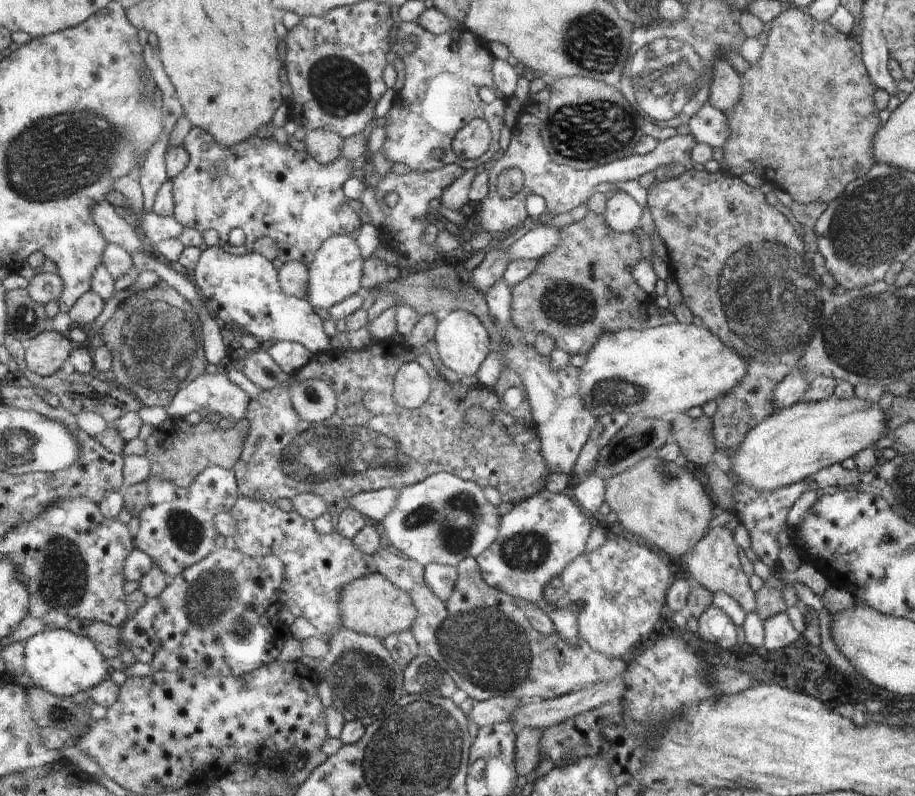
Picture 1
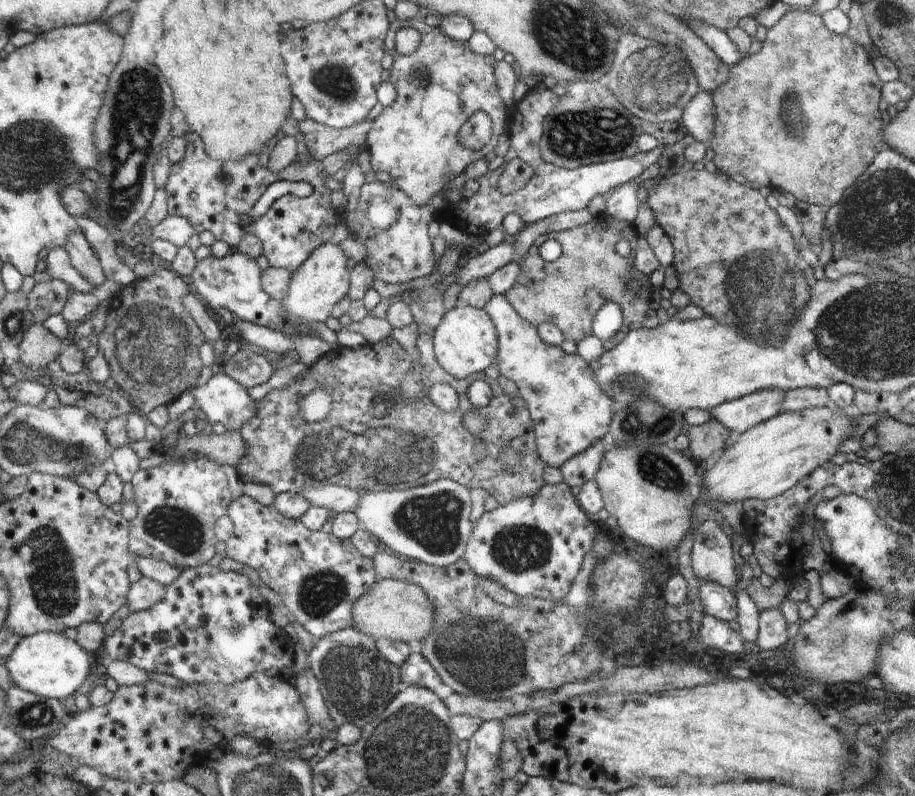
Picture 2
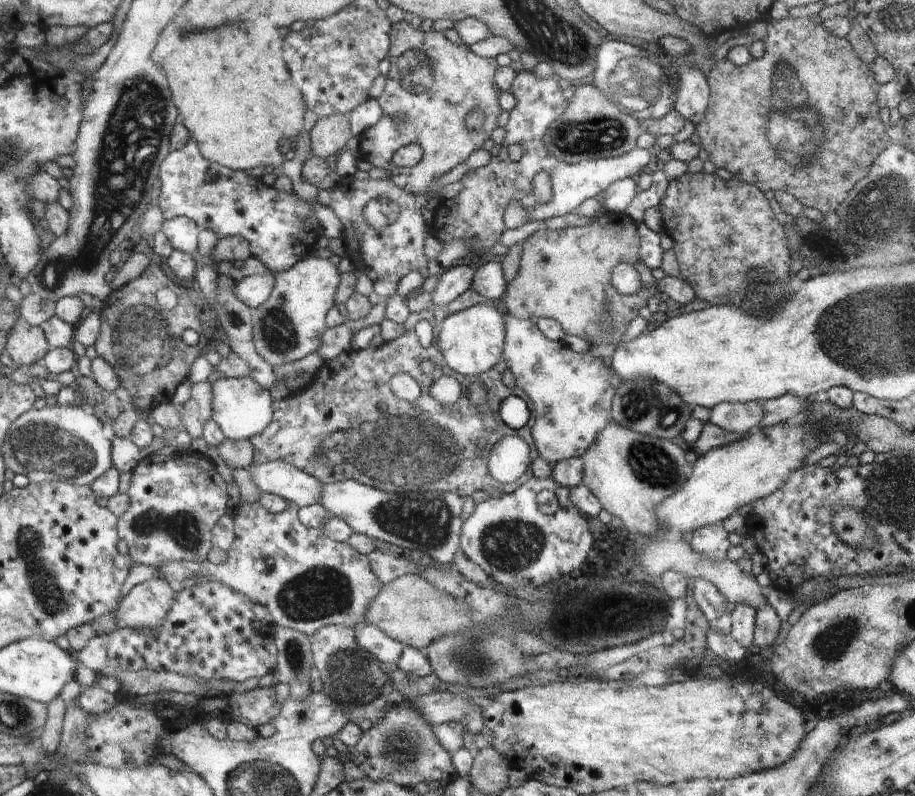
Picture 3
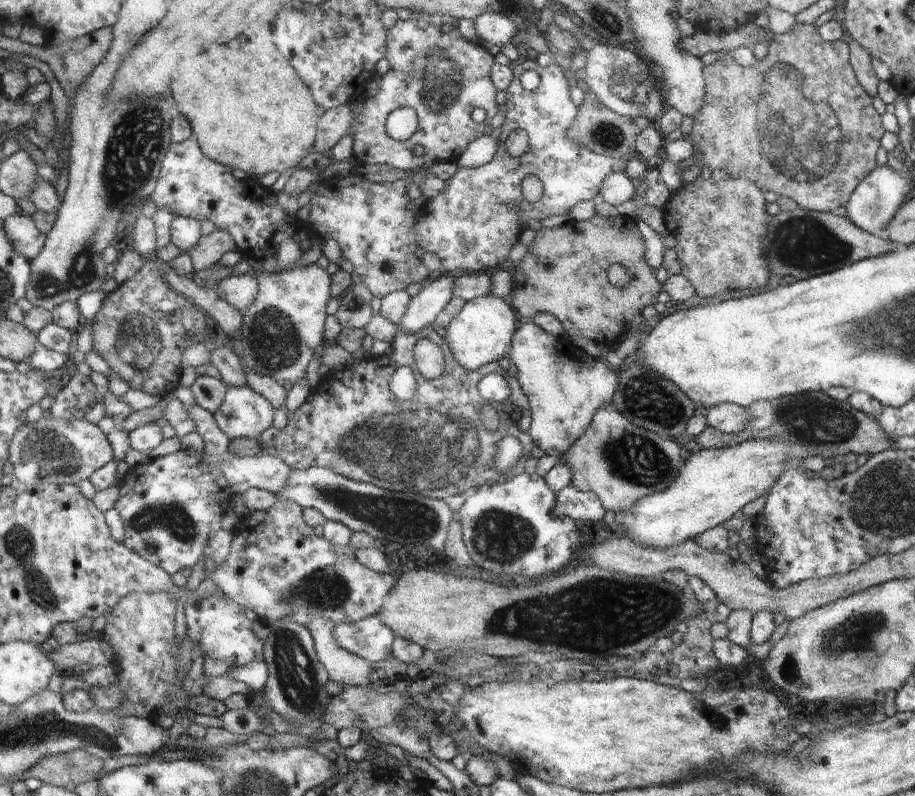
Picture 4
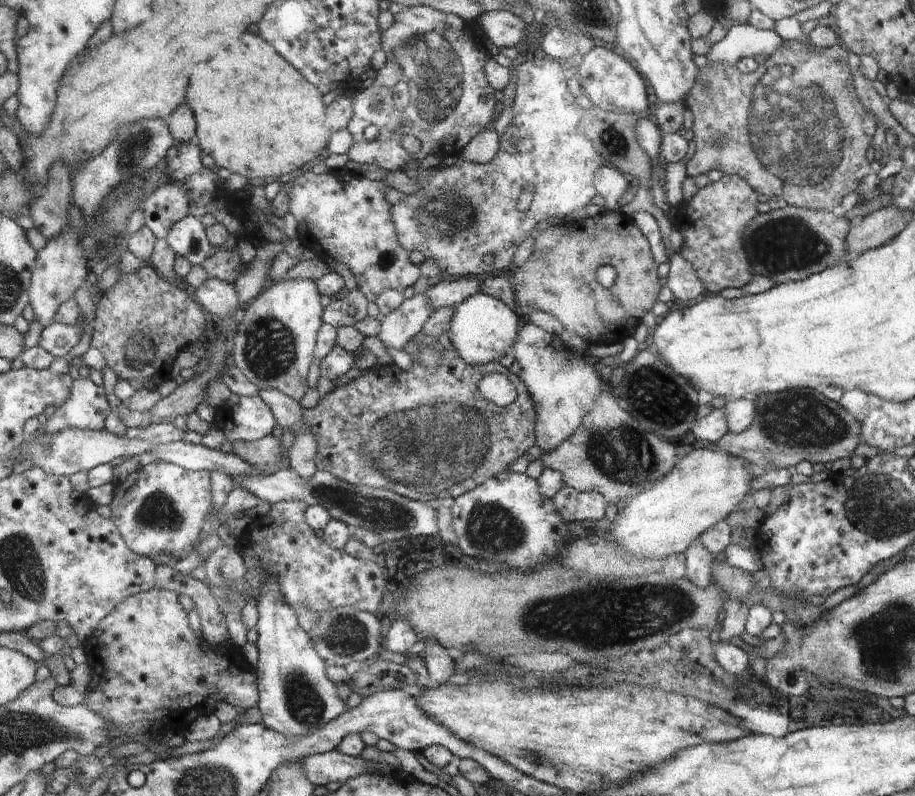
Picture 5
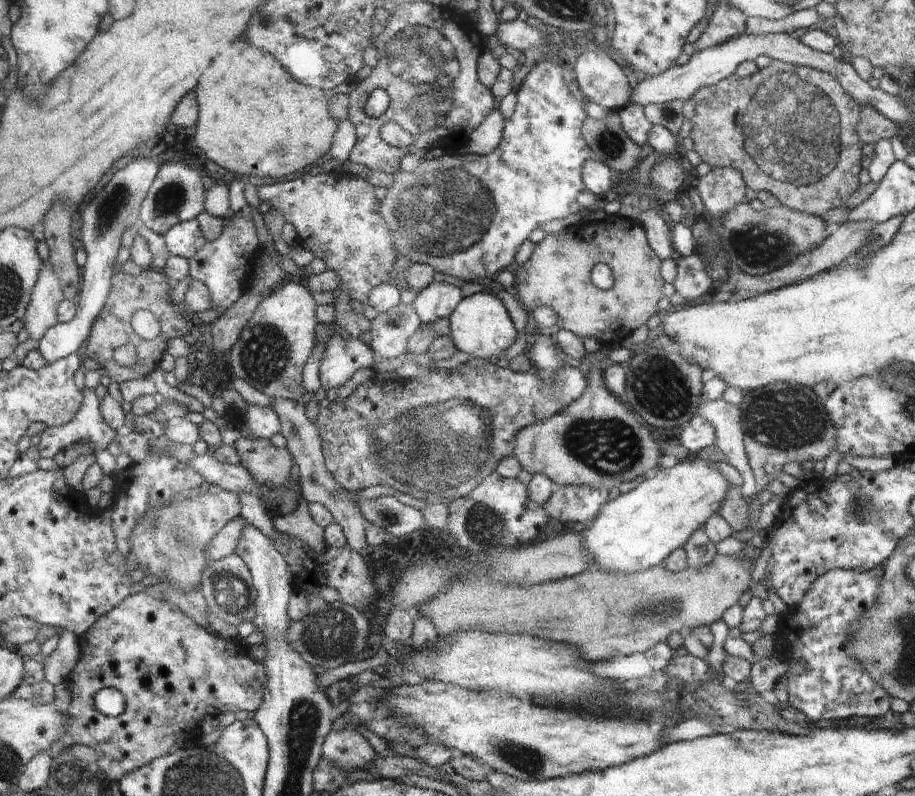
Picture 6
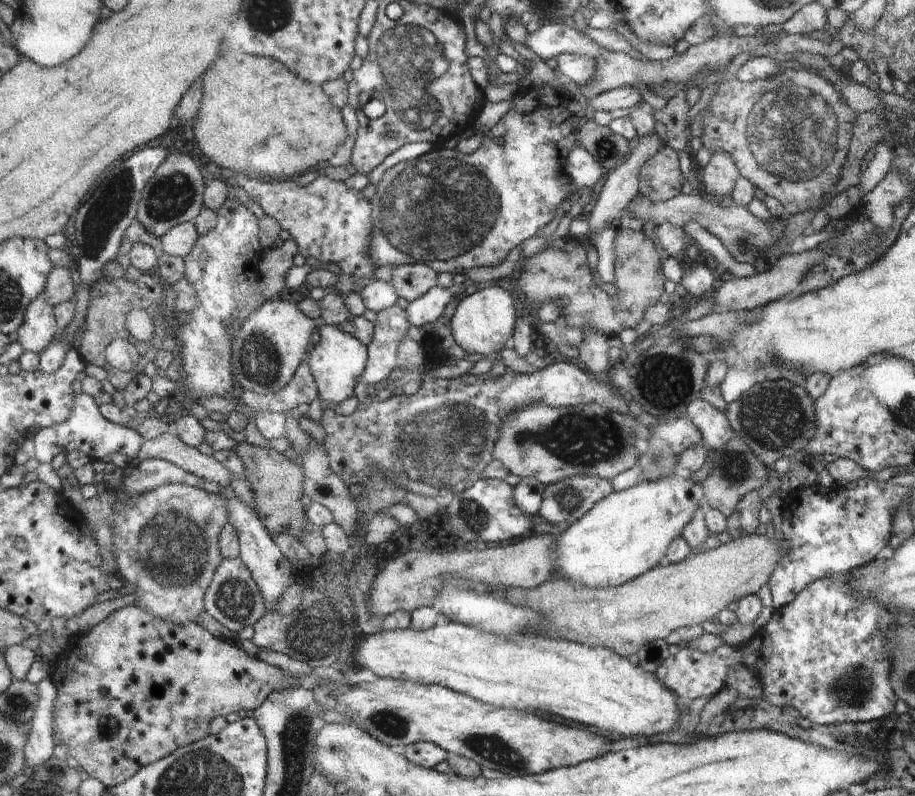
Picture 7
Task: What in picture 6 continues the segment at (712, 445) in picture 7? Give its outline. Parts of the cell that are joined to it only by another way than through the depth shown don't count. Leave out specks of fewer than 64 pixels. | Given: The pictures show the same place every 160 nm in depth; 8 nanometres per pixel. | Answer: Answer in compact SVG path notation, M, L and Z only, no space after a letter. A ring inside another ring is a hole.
M720 398L702 404L699 415L709 420L710 424L713 424L717 436L716 445L726 455L726 462L740 472L744 480L740 486L742 496L746 502L751 503L757 500L757 488L753 470L750 468L745 453L740 412L739 405L730 404Z

